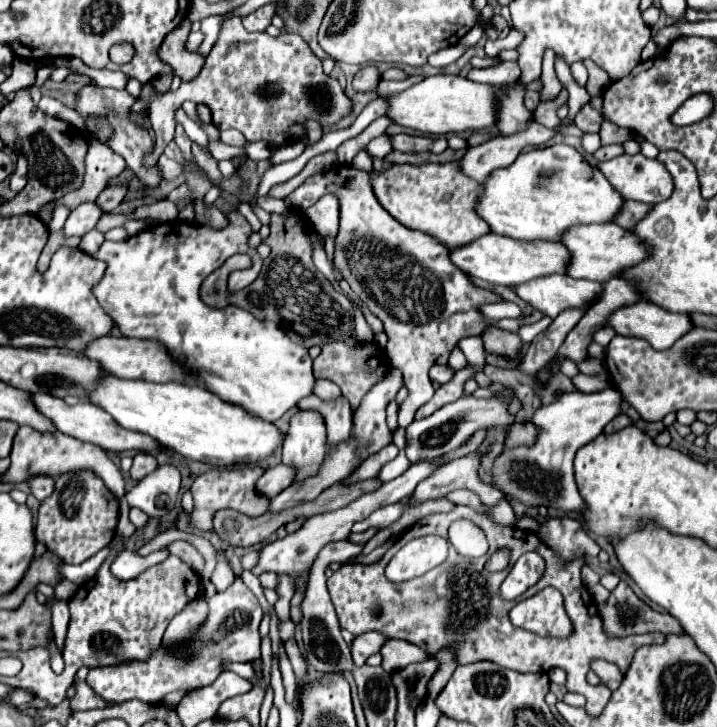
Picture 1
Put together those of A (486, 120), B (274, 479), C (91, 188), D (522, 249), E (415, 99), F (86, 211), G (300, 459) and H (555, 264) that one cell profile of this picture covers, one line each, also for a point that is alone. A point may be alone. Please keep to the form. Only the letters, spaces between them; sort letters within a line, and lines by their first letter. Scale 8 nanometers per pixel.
A E
B
C
D H
F
G

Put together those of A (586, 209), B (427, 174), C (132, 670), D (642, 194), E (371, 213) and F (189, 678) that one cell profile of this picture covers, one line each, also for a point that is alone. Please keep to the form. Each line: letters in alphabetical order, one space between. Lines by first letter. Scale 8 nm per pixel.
A
B
C F
D
E

